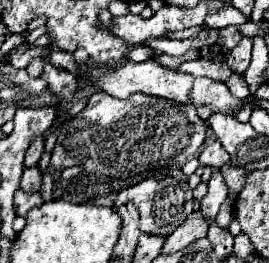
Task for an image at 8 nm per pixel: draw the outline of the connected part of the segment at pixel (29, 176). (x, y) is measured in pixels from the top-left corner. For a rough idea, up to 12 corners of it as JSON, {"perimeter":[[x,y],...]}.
{"perimeter":[[26,168],[20,190],[38,192],[42,184],[40,170]]}

